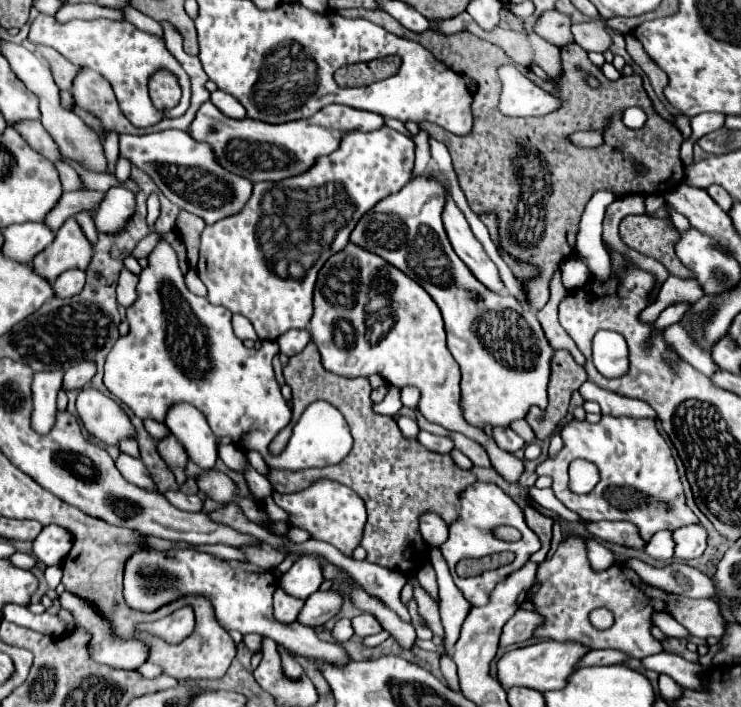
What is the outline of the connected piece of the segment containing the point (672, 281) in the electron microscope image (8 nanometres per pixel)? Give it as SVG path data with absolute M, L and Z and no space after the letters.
M669 275L667 281L661 285L661 291L651 307L647 307L641 317L643 322L653 323L660 313L675 303L694 303L704 295L701 285L695 279L681 279Z

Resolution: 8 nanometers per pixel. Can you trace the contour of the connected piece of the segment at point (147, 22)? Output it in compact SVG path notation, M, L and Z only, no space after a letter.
M123 7L121 11L125 13L125 21L133 23L137 29L141 29L145 33L151 33L151 35L157 35L157 37L163 37L163 27L157 21L153 21L151 17L143 15L141 11L137 11L133 7Z

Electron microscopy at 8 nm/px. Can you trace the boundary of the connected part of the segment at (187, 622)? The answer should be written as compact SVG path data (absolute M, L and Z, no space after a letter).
M187 605L187 607L181 607L181 609L173 611L171 615L167 615L167 617L161 619L161 621L143 623L143 625L139 625L139 627L145 629L145 631L155 633L155 635L159 635L159 637L163 637L163 639L169 641L169 643L179 643L179 641L183 641L183 639L193 631L193 625L195 625L193 609Z

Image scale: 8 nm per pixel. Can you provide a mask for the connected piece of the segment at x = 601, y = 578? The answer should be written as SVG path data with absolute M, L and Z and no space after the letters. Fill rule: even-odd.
M569 537L561 541L551 559L545 559L537 567L539 591L531 597L535 613L543 617L543 623L533 631L533 637L555 639L555 641L579 641L591 649L619 649L631 653L635 659L655 655L663 651L663 645L651 635L653 615L669 613L695 637L721 639L725 633L725 619L719 605L711 599L689 599L665 589L653 587L639 579L639 575L627 567L627 563L615 563L607 571L595 573L587 561L587 547L583 537ZM607 607L615 615L615 623L599 631L589 623L589 613L593 609Z

